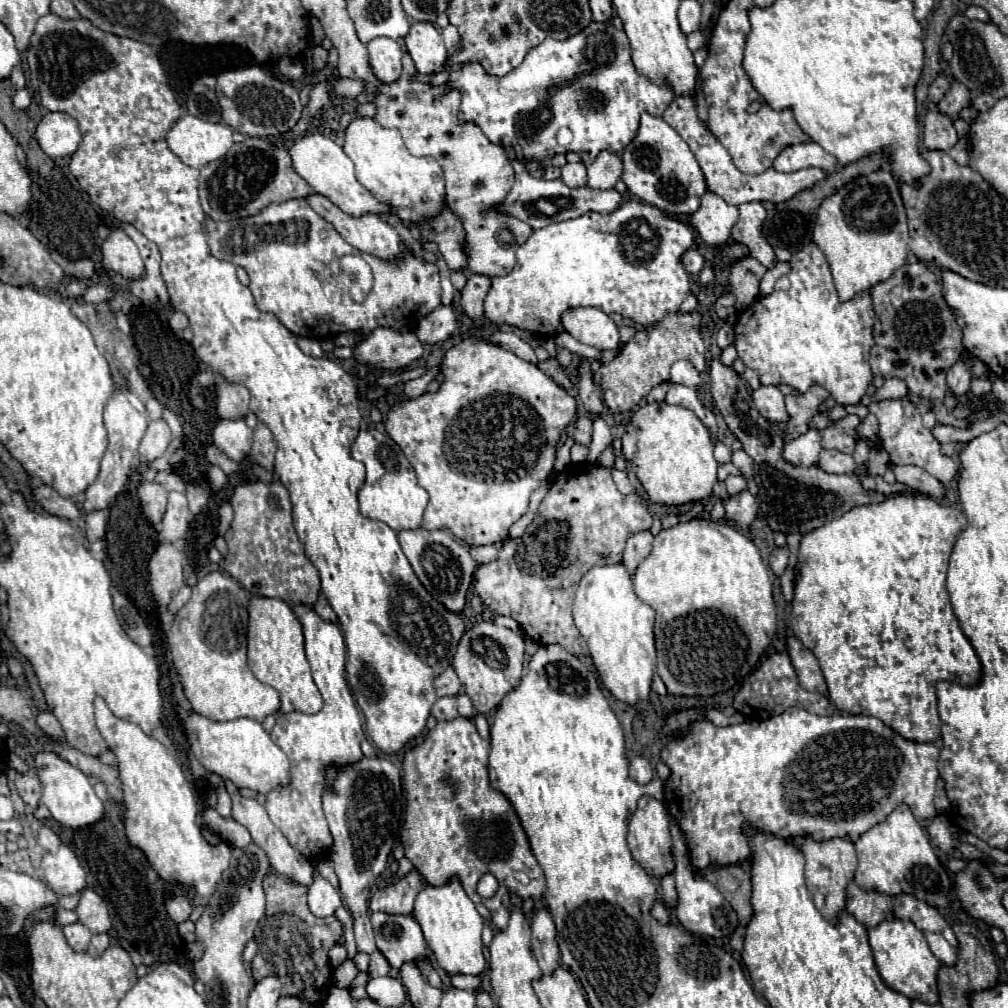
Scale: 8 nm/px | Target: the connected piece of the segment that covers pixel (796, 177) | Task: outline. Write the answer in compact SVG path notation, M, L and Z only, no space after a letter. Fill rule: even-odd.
M677 97L673 99L673 103L667 107L667 111L663 113L663 119L687 141L687 145L691 147L703 175L705 181L709 185L709 189L713 189L713 193L717 193L719 197L723 197L729 205L741 205L741 203L751 203L751 201L773 201L773 203L781 203L791 199L793 195L797 195L803 189L813 187L815 183L823 181L827 177L827 173L823 169L801 169L801 171L793 171L793 173L779 173L775 169L767 169L761 175L745 175L741 173L733 161L731 155L727 153L727 149L707 131L705 123L697 117L697 107L695 107L695 97Z

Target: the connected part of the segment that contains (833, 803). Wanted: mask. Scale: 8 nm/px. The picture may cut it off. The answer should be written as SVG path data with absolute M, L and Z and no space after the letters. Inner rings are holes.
M789 707L781 715L761 721L757 727L751 723L717 727L711 721L695 721L685 731L689 733L683 739L675 737L661 749L661 761L671 769L665 781L663 801L685 835L689 861L697 871L737 865L749 859L751 845L745 835L747 829L771 833L781 839L809 835L815 841L827 841L831 837L857 841L901 803L905 803L917 819L937 815L933 807L939 777L937 747L933 743L903 741L883 725L881 719L849 713L819 717L805 709Z

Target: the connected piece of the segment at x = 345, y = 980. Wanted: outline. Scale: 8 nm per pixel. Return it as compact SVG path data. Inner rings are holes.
M345 961L343 965L339 965L339 967L333 971L333 983L335 983L337 987L349 989L355 975L357 975L357 967L353 965L353 961Z

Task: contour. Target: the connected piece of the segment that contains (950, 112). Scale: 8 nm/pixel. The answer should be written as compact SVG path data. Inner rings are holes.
M951 81L951 89L947 91L947 95L939 101L939 111L951 119L957 119L959 117L959 111L963 107L969 107L969 89L963 87L963 83L959 81Z

